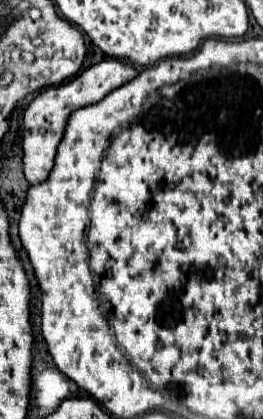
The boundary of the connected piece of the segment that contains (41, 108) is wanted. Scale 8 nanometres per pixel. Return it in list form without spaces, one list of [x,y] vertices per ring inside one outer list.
[[[103,60],[95,66],[89,66],[87,70],[79,72],[69,82],[63,82],[59,86],[49,86],[47,90],[39,92],[27,104],[27,108],[23,112],[23,174],[29,184],[39,184],[49,176],[69,114],[75,112],[77,108],[83,108],[85,104],[95,104],[97,100],[105,98],[105,94],[127,84],[135,74],[137,74],[135,68],[131,68],[119,60]]]

